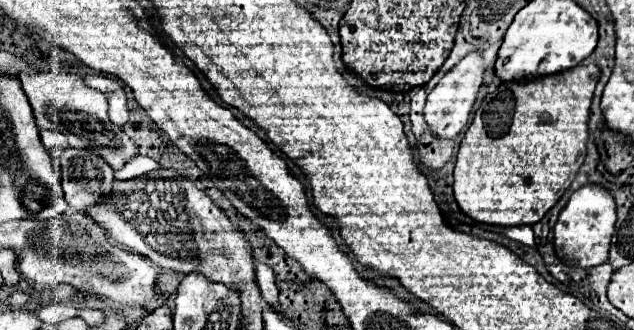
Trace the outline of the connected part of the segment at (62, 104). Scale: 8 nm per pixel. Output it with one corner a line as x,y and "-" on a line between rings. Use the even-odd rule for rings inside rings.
52,69
34,75
22,73
18,79
34,109
36,125
40,129
56,129
64,133
70,141
70,147
86,149
100,155
114,171
120,171
138,155
136,143
108,119
108,101
104,93
86,87
82,77

